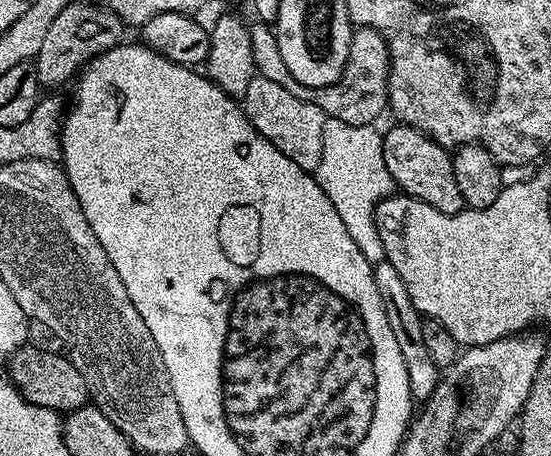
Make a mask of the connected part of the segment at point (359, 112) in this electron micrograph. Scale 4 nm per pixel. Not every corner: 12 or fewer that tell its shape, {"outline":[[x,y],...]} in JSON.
{"outline":[[250,28],[256,72],[325,118],[372,125],[388,109],[388,42],[352,34],[333,85],[306,87],[282,63],[275,32]]}

